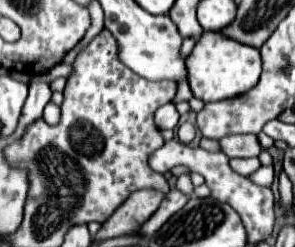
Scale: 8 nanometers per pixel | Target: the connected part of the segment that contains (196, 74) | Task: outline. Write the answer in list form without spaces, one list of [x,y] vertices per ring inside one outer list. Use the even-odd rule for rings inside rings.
[[[203,32],[193,52],[185,60],[189,70],[189,86],[193,96],[203,102],[217,102],[239,96],[259,82],[261,56],[259,50],[237,40],[225,38],[221,32]]]

